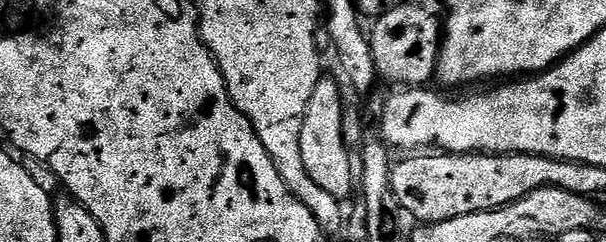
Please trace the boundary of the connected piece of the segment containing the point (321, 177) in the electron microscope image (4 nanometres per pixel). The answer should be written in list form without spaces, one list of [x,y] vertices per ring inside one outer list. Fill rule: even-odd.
[[[327,76],[320,77],[317,88],[313,88],[313,96],[309,96],[309,108],[305,108],[305,124],[301,124],[301,161],[305,164],[305,172],[309,172],[309,176],[313,176],[313,180],[325,188],[329,196],[340,200],[350,199],[353,194],[349,153],[342,136],[344,107],[345,101],[338,84]]]

